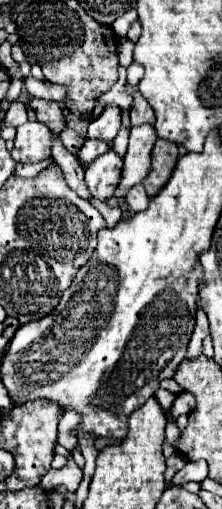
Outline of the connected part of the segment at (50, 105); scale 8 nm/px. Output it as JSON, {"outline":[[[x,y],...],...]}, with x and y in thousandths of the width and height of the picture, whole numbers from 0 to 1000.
{"outline":[[[140,194],[131,210],[167,222],[167,234],[185,242],[203,242],[248,265],[275,261],[275,253],[293,250],[284,242],[284,218],[275,218],[275,206],[248,202],[248,198],[203,198],[203,194]]]}

